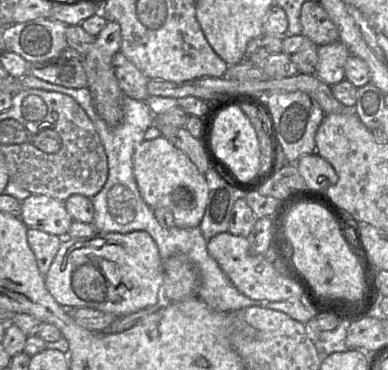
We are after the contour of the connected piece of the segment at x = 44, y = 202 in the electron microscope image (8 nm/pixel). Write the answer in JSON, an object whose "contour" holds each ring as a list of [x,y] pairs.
{"contour":[[[32,194],[21,204],[20,219],[28,228],[54,234],[62,239],[67,237],[73,219],[64,202],[46,195]]]}

